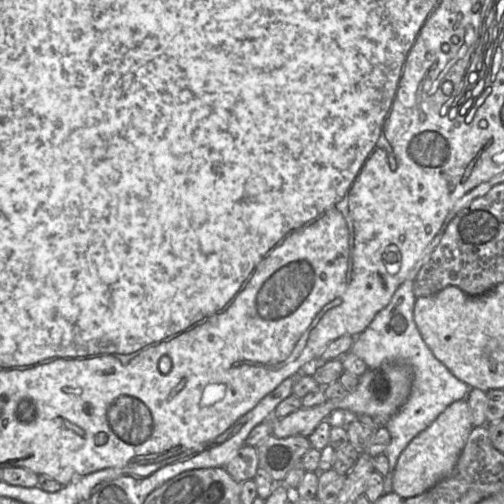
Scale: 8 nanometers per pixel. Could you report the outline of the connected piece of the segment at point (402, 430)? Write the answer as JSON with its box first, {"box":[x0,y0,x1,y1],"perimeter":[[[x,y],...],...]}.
{"box":[350,262,473,494],"perimeter":[[[417,262],[415,263],[406,280],[394,293],[390,303],[376,315],[373,321],[362,333],[355,338],[350,349],[350,352],[362,359],[369,369],[376,369],[382,365],[398,364],[408,366],[413,374],[411,392],[407,401],[385,424],[385,427],[390,433],[391,441],[383,453],[387,456],[389,461],[389,471],[388,474],[384,476],[384,494],[393,492],[393,476],[398,458],[412,439],[428,428],[452,403],[461,399],[466,399],[471,389],[473,389],[454,376],[452,372],[434,356],[431,349],[423,340],[414,321],[414,305],[417,298],[413,292],[413,283],[418,271],[424,264],[425,263],[422,263],[417,266]]]}

